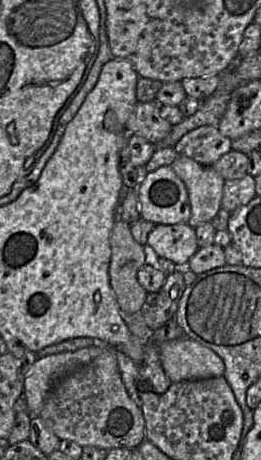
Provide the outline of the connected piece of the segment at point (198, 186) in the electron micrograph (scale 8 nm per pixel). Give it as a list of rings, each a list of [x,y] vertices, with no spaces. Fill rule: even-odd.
[[[178,155],[171,167],[188,191],[191,205],[188,224],[197,228],[211,222],[221,209],[225,183],[223,177],[212,167],[203,166],[184,155]]]

